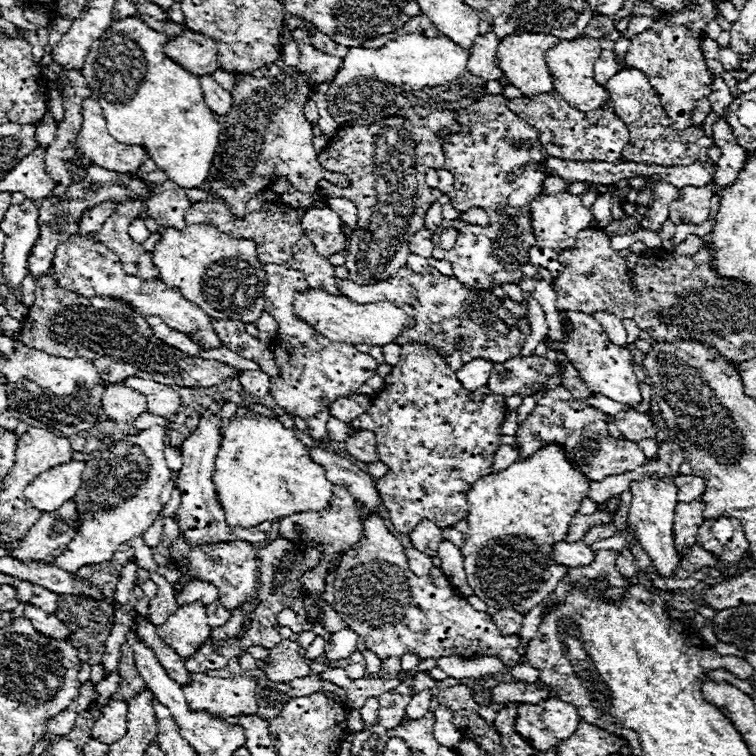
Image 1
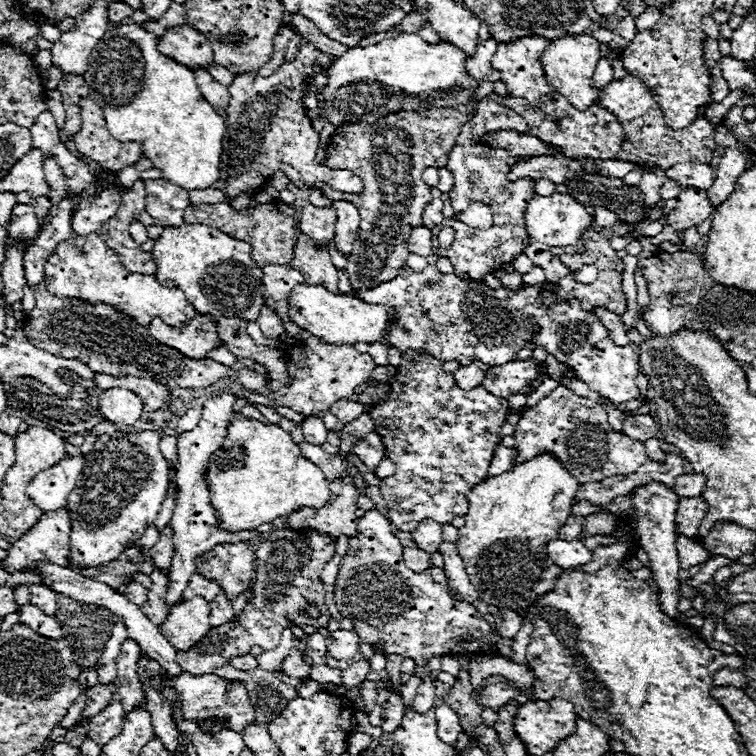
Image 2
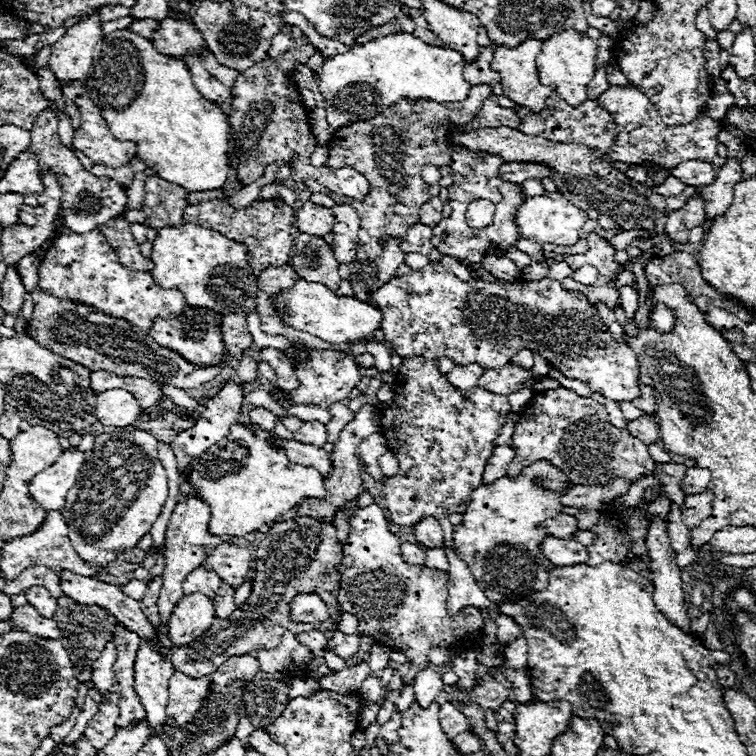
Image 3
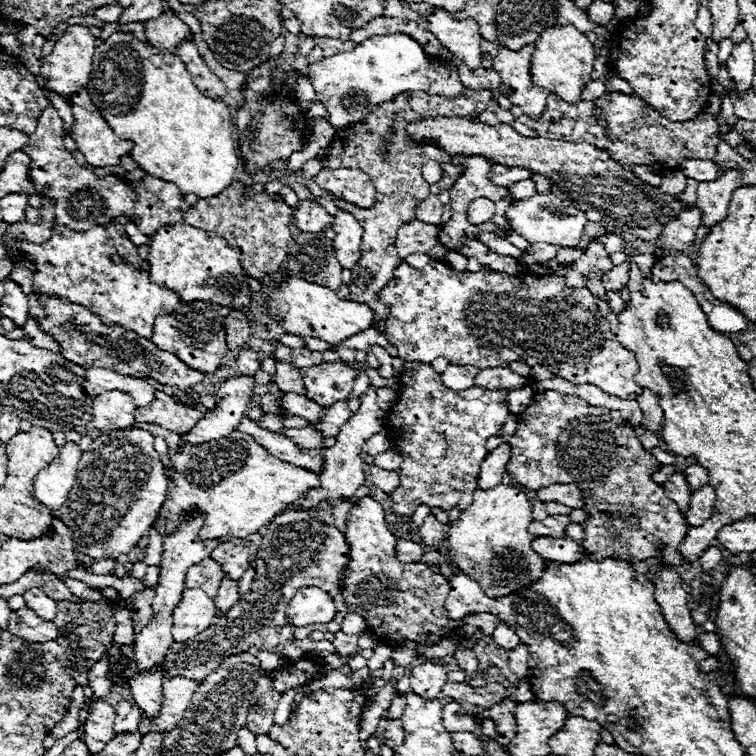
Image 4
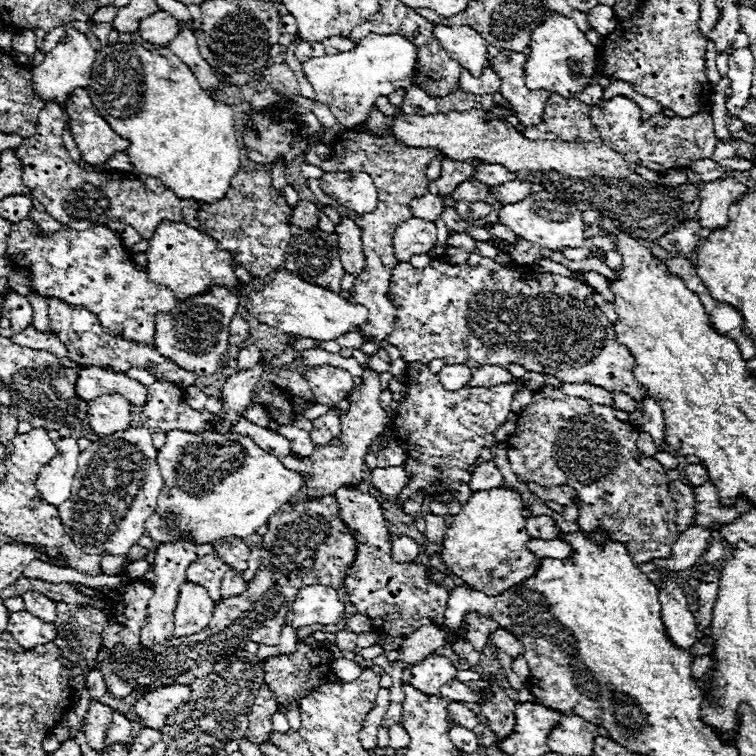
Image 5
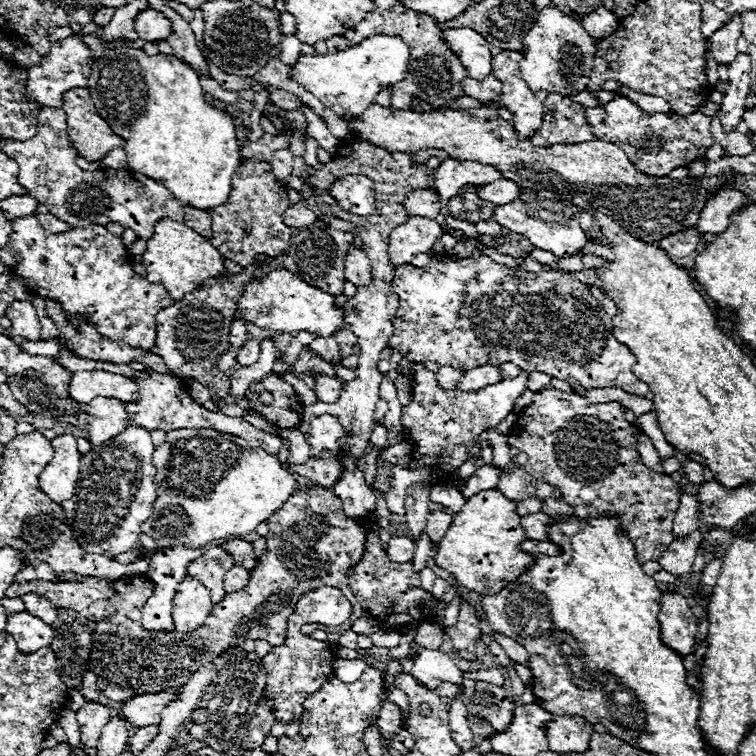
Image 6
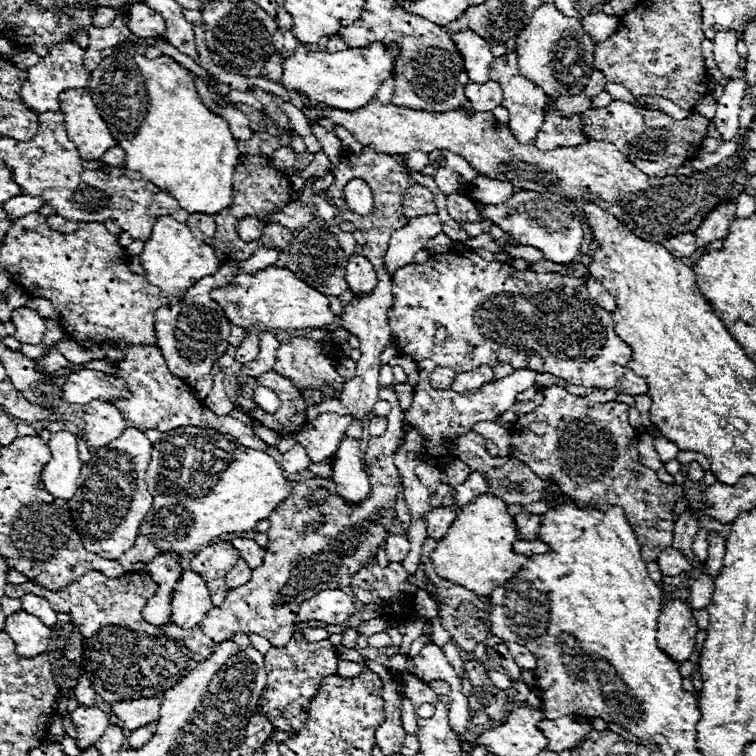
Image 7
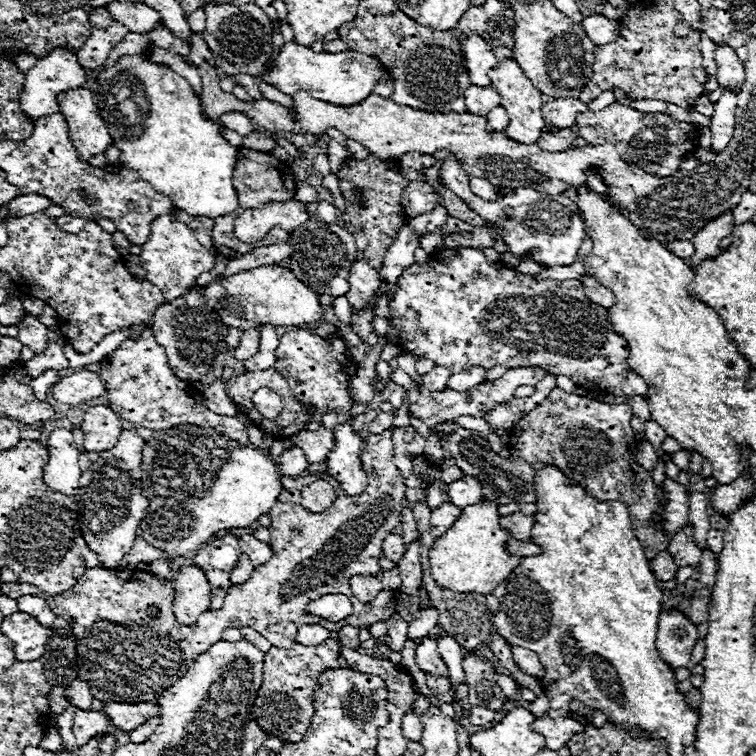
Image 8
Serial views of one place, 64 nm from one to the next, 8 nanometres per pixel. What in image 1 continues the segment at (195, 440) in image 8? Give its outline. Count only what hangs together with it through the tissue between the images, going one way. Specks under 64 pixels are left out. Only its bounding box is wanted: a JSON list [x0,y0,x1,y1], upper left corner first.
[214,414,332,528]

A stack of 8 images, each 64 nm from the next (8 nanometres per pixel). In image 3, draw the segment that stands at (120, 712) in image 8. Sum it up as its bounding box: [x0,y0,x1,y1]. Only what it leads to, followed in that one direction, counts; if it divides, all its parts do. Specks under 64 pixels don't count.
[166,672,212,728]

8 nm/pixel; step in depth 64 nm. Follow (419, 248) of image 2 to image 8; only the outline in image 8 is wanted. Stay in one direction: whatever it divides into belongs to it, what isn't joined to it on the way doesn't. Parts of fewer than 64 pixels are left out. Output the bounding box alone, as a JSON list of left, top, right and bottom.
[380,206,446,288]

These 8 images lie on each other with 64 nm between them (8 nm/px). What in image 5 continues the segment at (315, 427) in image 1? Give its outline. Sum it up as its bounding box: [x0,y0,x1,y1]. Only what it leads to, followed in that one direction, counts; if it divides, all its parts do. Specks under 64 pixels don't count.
[276,426,314,456]

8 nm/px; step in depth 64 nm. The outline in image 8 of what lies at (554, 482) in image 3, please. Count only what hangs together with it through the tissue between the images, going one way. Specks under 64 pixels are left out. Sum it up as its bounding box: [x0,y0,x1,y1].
[430,500,522,594]

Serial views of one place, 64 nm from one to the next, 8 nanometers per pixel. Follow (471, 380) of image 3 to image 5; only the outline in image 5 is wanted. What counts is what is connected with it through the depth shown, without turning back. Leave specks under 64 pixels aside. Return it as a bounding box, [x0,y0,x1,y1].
[440,366,472,390]

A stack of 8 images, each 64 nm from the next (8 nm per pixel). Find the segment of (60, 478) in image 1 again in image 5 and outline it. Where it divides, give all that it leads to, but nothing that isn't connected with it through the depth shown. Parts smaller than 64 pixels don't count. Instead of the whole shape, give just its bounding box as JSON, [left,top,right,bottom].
[36,438,78,508]

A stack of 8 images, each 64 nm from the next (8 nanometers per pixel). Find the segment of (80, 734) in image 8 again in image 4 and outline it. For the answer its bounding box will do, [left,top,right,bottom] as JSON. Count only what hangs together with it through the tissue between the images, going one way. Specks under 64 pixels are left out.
[84,700,114,752]

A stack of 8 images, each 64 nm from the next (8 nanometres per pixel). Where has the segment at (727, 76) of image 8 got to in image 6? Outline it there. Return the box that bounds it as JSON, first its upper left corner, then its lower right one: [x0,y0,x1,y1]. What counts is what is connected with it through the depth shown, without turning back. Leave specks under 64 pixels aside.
[710,16,740,64]

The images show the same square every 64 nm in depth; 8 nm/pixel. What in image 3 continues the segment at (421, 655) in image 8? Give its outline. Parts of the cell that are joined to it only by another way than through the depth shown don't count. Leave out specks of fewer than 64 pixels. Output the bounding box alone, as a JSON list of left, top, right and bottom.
[414,668,442,708]

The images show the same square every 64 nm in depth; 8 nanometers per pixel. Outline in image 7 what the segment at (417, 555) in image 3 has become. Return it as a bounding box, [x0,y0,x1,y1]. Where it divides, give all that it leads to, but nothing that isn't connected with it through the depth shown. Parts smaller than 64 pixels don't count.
[386,534,410,562]

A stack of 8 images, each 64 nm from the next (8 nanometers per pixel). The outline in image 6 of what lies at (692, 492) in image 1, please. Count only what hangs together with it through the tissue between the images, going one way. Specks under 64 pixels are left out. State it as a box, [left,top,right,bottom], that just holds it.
[684,462,704,484]

